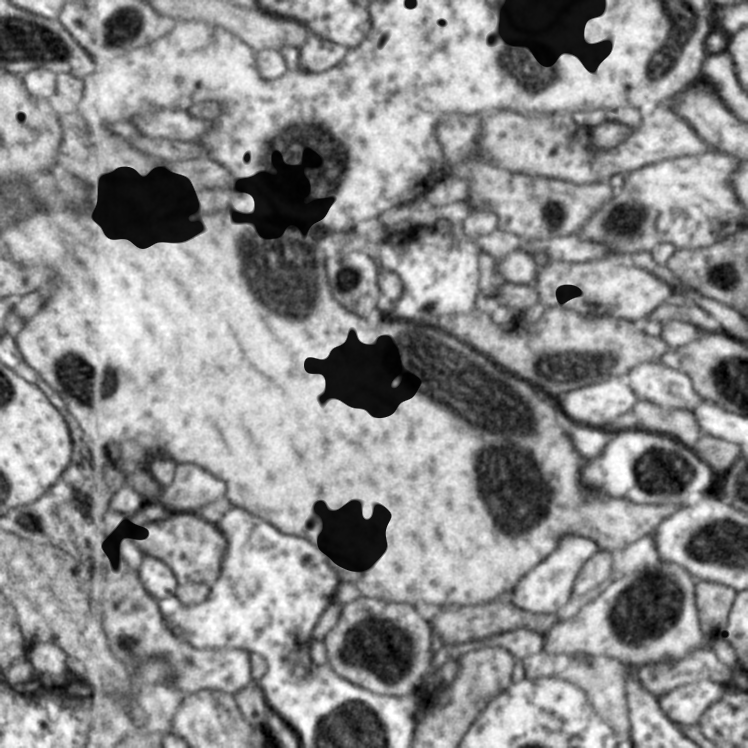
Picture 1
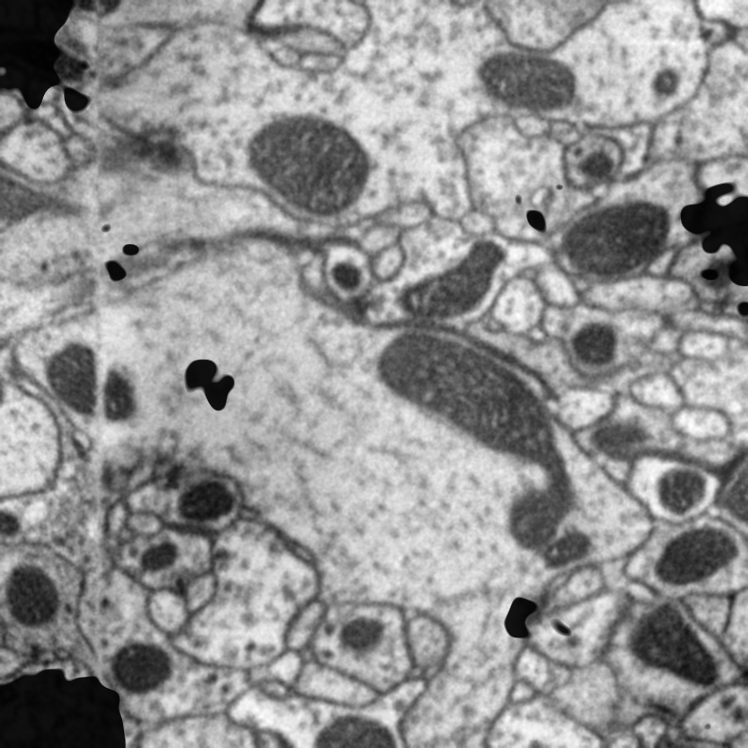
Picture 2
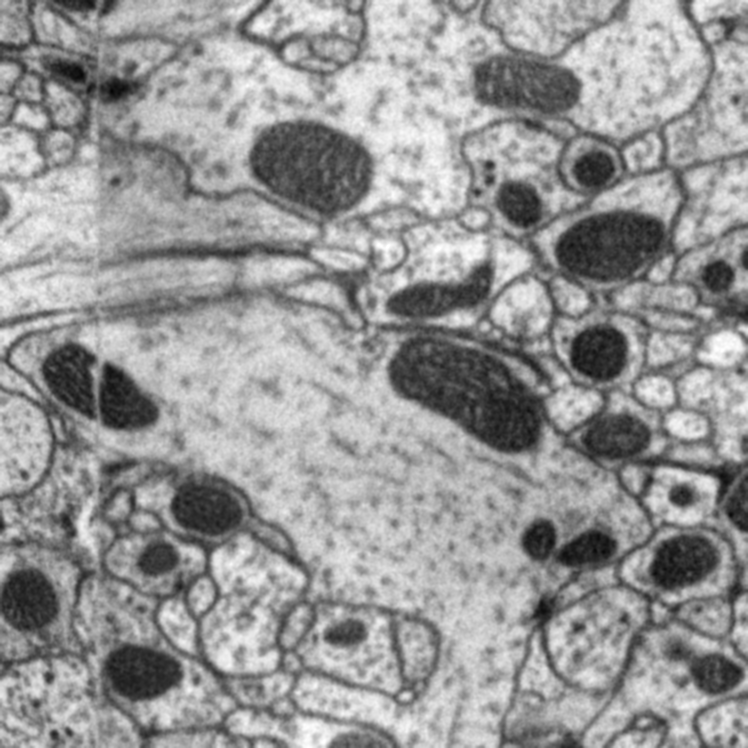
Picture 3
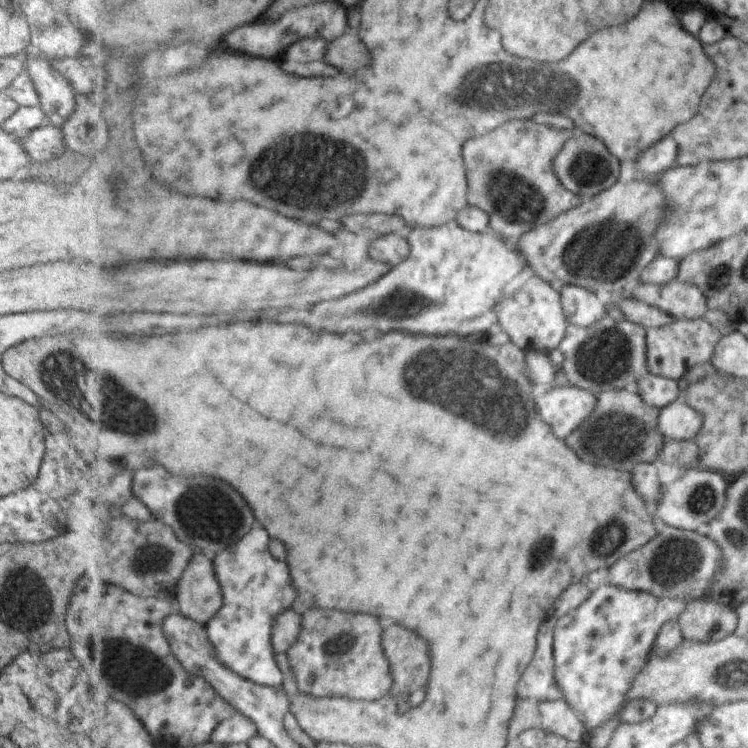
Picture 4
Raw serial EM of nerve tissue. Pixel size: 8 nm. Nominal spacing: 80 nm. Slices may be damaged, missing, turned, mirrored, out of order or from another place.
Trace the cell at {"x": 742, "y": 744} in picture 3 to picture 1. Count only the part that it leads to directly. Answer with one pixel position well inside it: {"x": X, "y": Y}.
{"x": 686, "y": 706}

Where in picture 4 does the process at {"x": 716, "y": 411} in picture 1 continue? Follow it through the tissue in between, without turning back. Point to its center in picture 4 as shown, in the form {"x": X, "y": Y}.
{"x": 680, "y": 421}

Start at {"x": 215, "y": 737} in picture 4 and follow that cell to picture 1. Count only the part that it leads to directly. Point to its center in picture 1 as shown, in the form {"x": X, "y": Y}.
{"x": 274, "y": 588}

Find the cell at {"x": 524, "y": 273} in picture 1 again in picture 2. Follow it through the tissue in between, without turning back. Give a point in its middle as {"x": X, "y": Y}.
{"x": 555, "y": 284}

